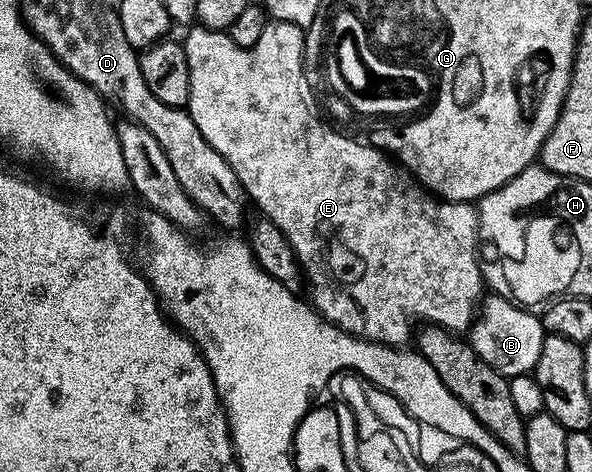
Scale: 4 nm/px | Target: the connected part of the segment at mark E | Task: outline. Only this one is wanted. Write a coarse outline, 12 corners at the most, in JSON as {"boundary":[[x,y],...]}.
{"boundary":[[182,36],[186,109],[310,303],[471,329],[478,212],[304,97],[304,36]]}

